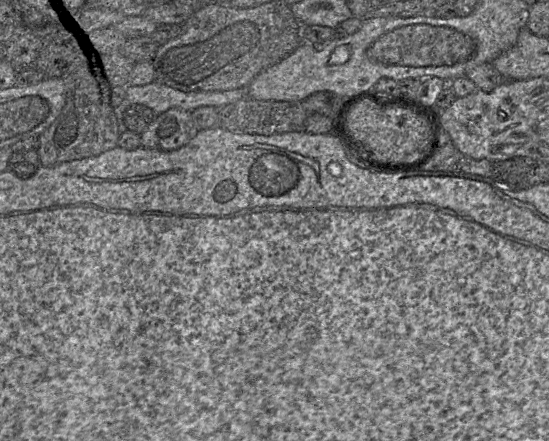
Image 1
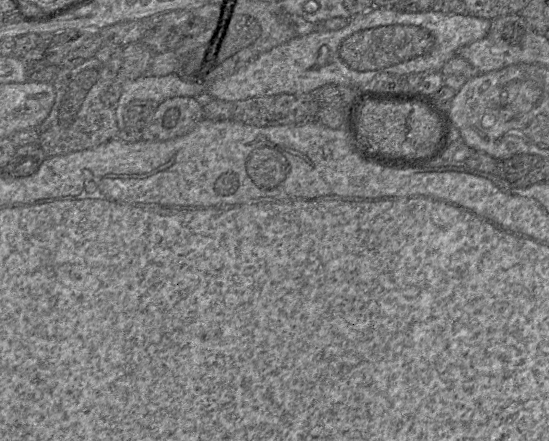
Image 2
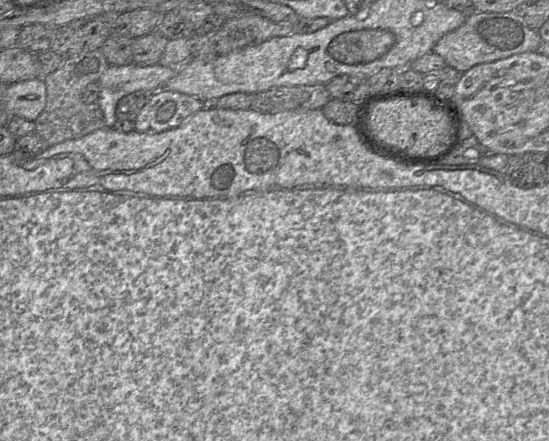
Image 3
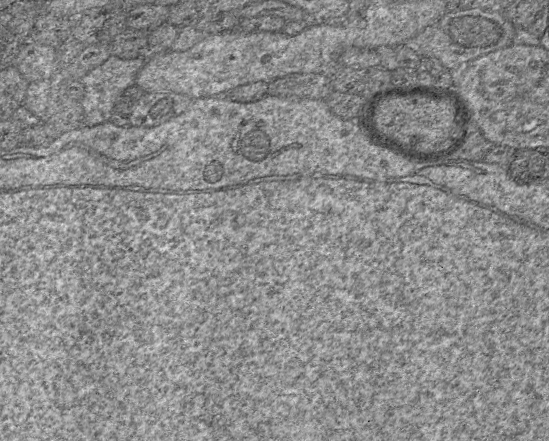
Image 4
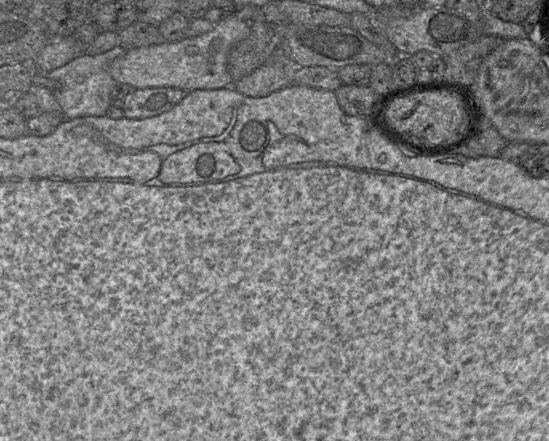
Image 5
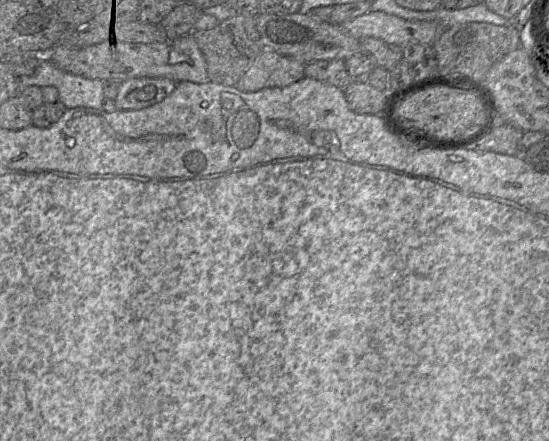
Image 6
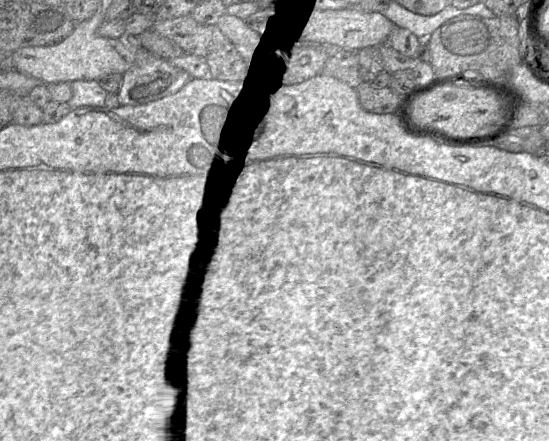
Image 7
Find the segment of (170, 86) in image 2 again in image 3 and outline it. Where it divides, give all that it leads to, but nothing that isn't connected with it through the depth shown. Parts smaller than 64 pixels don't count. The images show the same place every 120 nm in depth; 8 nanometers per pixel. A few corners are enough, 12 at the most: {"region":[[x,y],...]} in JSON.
{"region":[[109,65],[100,76],[104,128],[124,96],[165,88],[178,68]]}

